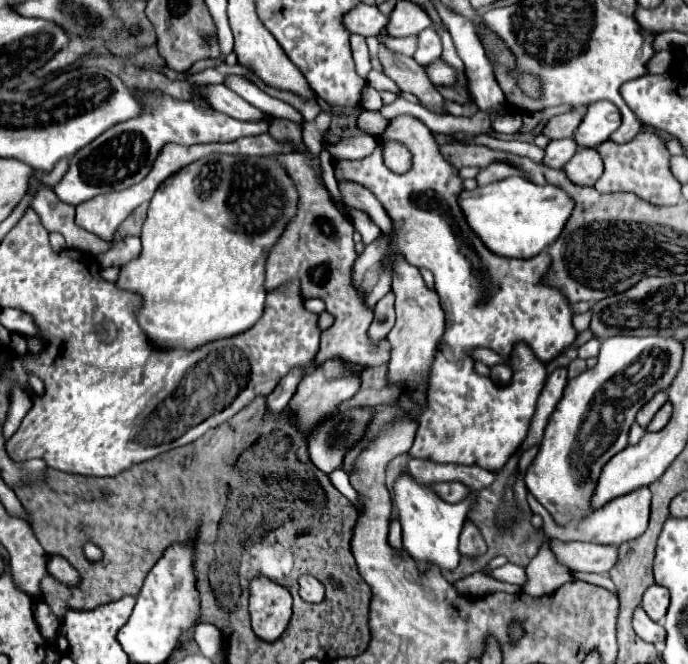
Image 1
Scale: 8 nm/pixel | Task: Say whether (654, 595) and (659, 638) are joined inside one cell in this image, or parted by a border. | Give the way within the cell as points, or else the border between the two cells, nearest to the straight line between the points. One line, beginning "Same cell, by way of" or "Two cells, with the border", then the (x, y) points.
Two cells, with the border (640, 605), (645, 609), (645, 612), (647, 612), (651, 620), (663, 624)

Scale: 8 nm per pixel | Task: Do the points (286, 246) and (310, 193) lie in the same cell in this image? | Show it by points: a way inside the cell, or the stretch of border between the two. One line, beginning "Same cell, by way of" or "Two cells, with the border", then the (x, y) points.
Same cell, by way of (300, 220)

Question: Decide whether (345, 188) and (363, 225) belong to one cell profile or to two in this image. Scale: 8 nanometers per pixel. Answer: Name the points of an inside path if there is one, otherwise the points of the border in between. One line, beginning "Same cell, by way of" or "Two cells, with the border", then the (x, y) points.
Two cells, with the border (346, 207), (368, 214), (371, 220), (381, 229), (382, 235)

